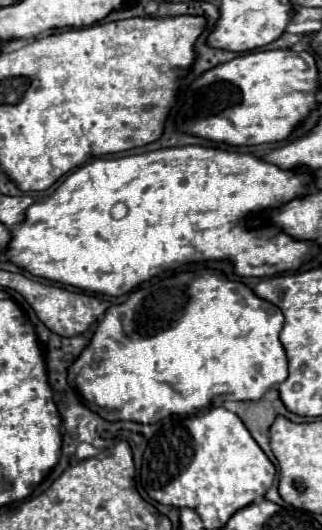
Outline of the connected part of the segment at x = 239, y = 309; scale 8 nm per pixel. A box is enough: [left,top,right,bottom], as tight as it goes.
[68,269,288,425]

